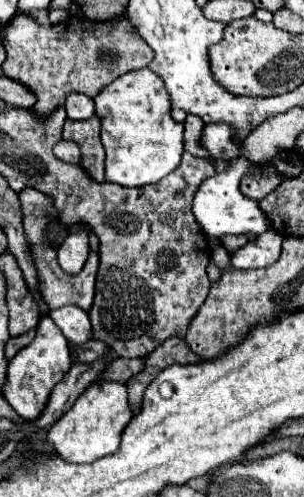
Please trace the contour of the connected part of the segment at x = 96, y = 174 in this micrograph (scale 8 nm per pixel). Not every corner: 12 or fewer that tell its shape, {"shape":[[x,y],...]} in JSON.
{"shape":[[67,119],[63,139],[81,147],[81,167],[105,181],[105,151],[99,119]]}

